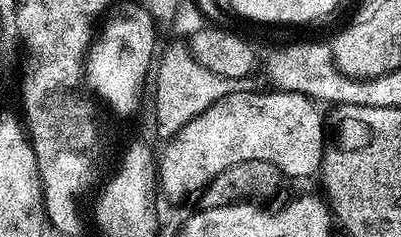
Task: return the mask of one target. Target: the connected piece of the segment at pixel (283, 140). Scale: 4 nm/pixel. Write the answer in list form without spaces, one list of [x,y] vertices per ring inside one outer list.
[[[230,92],[220,102],[208,106],[196,118],[189,120],[179,132],[165,141],[163,152],[157,161],[158,184],[160,192],[170,200],[186,200],[189,196],[197,197],[209,186],[218,174],[223,174],[234,164],[252,162],[260,159],[274,163],[283,177],[310,176],[319,171],[324,151],[324,136],[322,140],[322,116],[318,113],[319,105],[310,97],[299,92]]]

